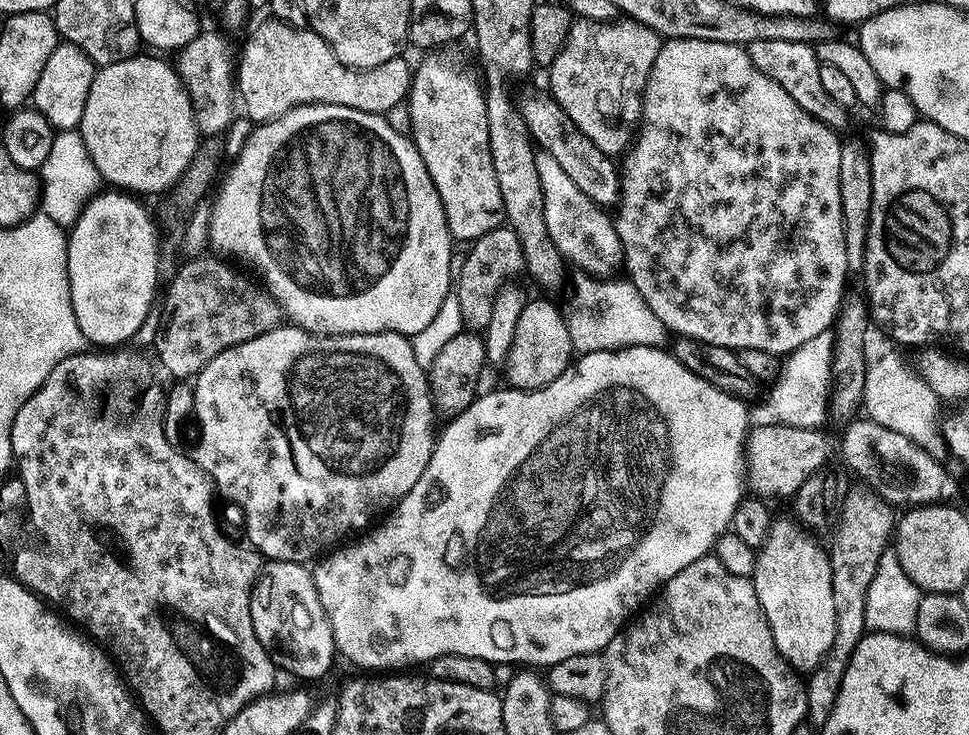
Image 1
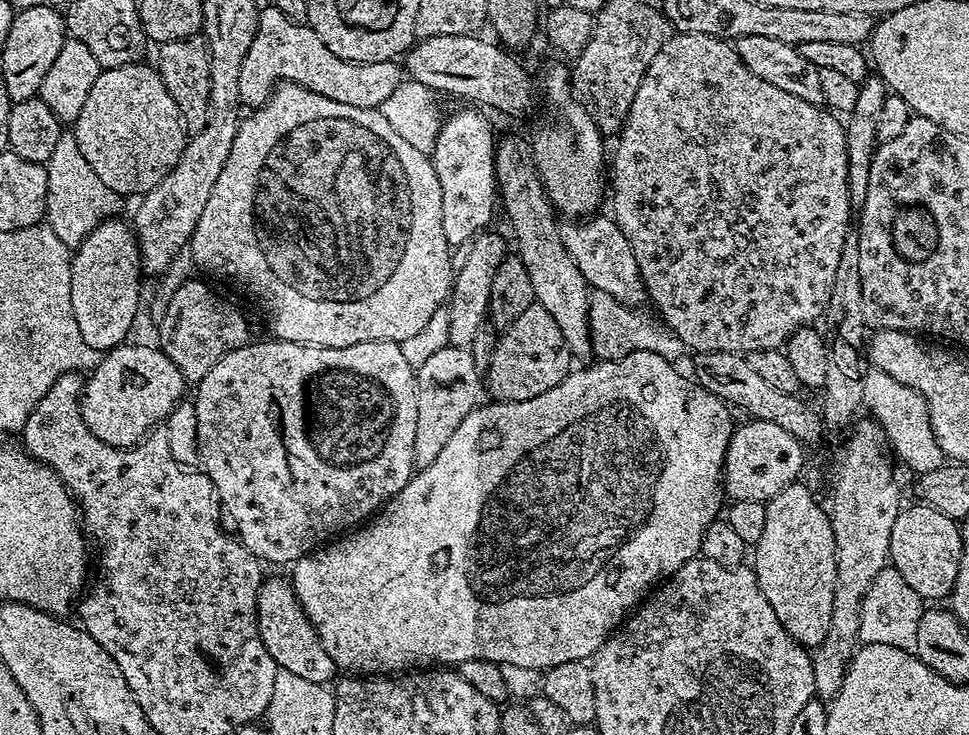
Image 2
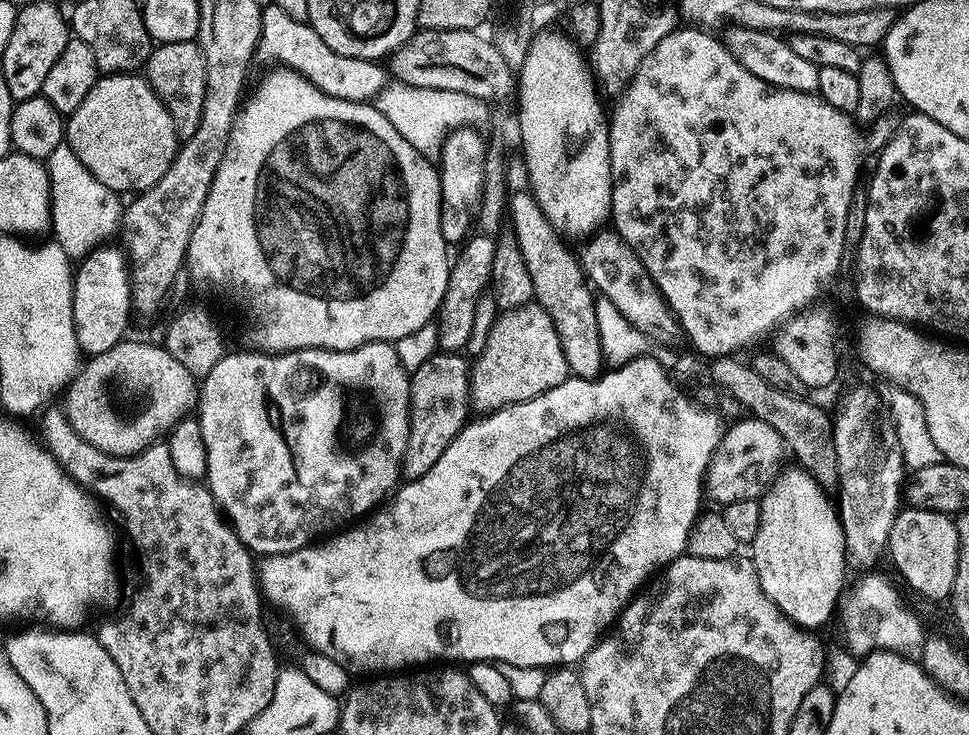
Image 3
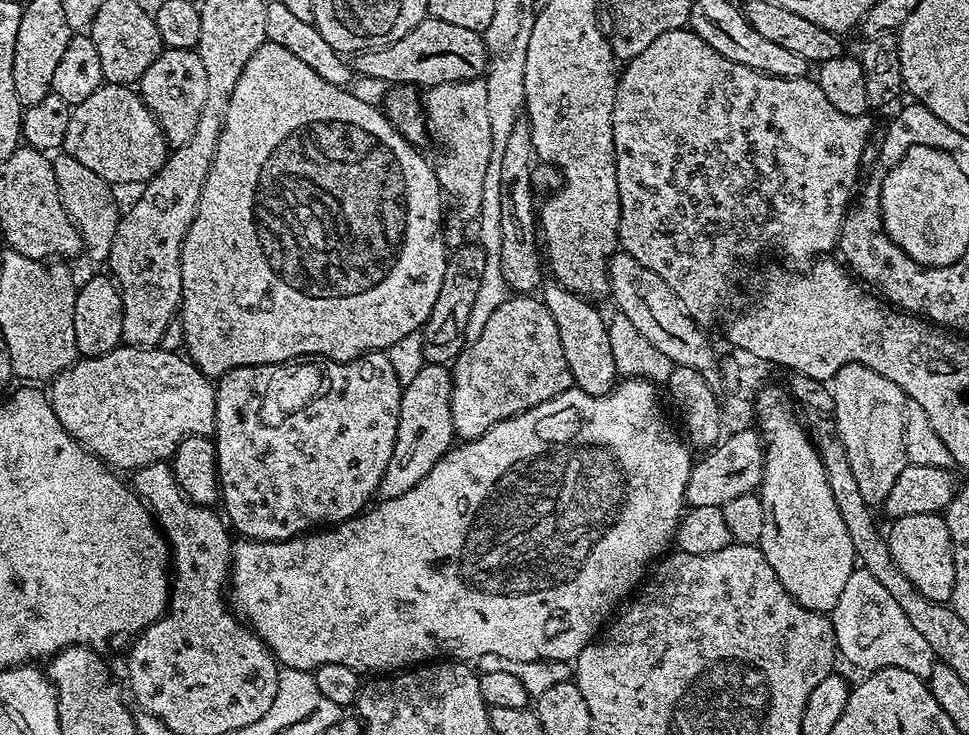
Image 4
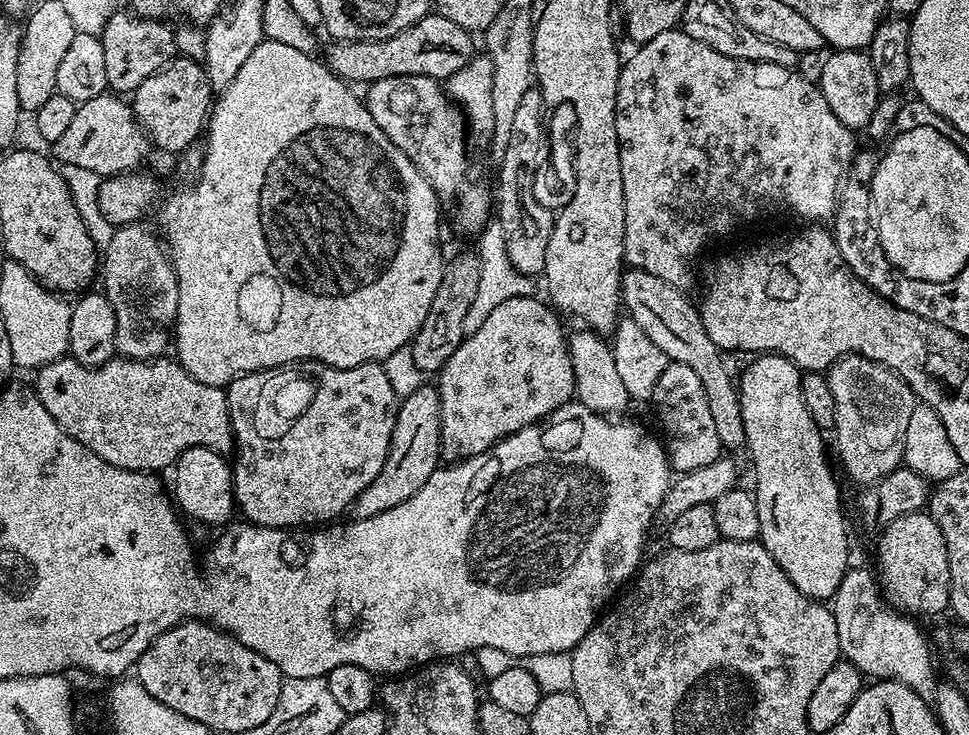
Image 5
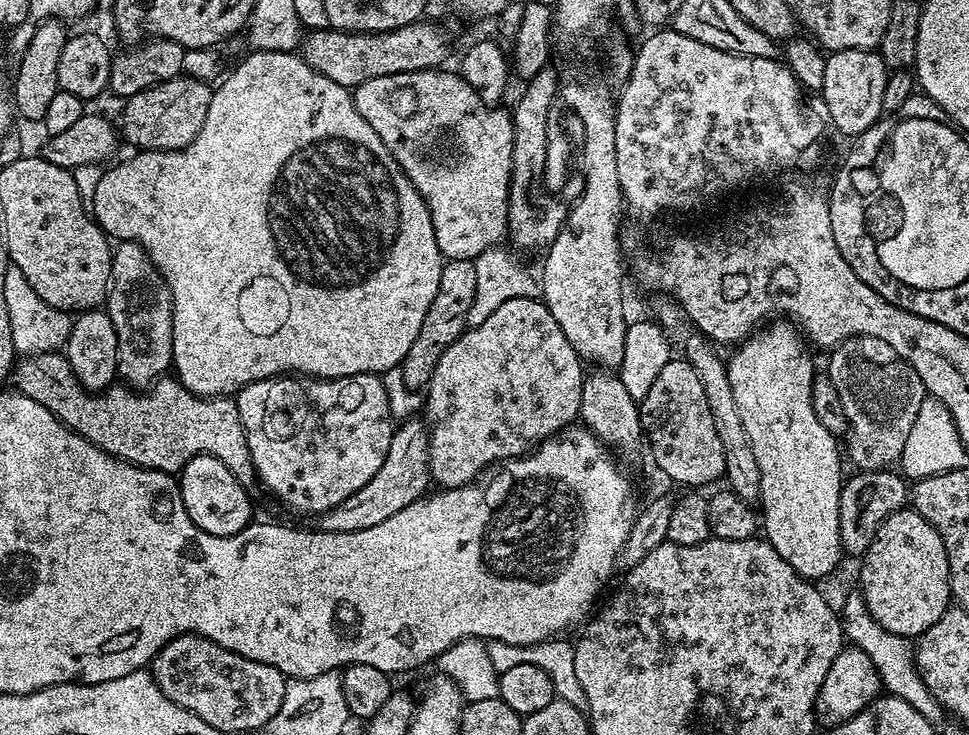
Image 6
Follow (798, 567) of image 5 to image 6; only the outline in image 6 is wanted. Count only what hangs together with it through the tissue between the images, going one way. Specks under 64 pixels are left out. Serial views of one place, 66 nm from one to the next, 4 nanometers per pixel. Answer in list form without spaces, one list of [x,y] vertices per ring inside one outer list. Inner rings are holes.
[[[772,322],[763,330],[753,332],[733,351],[737,352],[732,357],[727,357],[726,363],[730,390],[734,390],[734,402],[738,405],[738,418],[742,418],[742,426],[746,426],[754,458],[758,458],[758,474],[762,474],[758,508],[762,513],[763,535],[772,548],[794,566],[799,576],[820,582],[823,576],[830,575],[839,566],[842,557],[838,530],[842,448],[836,445],[839,444],[837,437],[814,415],[814,406],[810,402],[814,369],[807,350],[795,324]]]

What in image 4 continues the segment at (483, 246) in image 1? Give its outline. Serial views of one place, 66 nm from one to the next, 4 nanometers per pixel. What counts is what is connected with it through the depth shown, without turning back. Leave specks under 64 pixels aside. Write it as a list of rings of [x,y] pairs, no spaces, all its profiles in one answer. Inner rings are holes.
[[[466,242],[460,248],[451,249],[446,262],[446,274],[442,277],[442,290],[438,290],[434,310],[430,310],[430,318],[422,329],[422,354],[427,363],[448,366],[464,351],[466,322],[473,309],[485,265],[486,254],[476,242]]]

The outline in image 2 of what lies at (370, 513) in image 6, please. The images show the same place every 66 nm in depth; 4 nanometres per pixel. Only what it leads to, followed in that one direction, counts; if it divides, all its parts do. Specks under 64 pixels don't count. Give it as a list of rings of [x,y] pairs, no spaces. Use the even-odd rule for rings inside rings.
[[[451,346],[444,347],[435,351],[433,355],[422,364],[420,368],[415,369],[416,374],[416,409],[418,410],[418,422],[414,426],[414,465],[417,469],[430,466],[430,462],[434,462],[434,458],[438,458],[438,454],[442,454],[443,448],[446,446],[446,442],[450,442],[450,437],[453,436],[454,430],[458,430],[458,426],[461,422],[469,416],[473,408],[477,407],[478,401],[476,400],[482,396],[482,375],[475,368],[474,358],[472,357],[471,347],[466,348],[454,348]]]

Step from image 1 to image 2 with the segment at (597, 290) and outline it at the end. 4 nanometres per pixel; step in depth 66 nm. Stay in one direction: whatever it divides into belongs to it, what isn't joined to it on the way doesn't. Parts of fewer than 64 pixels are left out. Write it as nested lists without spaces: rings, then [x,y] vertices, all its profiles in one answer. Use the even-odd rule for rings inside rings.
[[[593,291],[588,302],[592,349],[597,361],[620,360],[635,352],[653,352],[670,362],[679,361],[680,352],[685,351],[684,343],[675,334],[659,323],[651,324],[644,316],[639,316],[635,307],[620,304],[610,294]]]

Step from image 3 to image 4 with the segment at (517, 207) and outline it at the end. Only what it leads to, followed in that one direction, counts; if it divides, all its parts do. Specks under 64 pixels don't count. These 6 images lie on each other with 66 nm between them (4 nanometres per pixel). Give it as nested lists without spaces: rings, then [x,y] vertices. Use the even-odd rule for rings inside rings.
[[[547,284],[543,285],[542,299],[550,310],[550,318],[554,318],[554,326],[558,326],[558,339],[562,342],[562,354],[566,354],[566,366],[570,366],[573,385],[591,396],[604,396],[618,383],[605,317],[600,317],[591,299],[574,294],[561,284]]]

